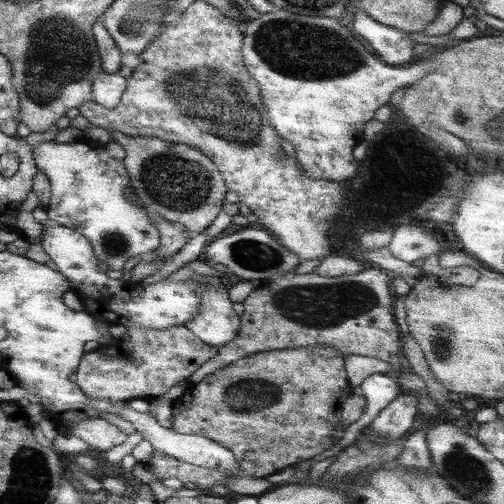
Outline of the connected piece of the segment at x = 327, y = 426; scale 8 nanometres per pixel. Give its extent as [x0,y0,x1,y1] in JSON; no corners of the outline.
[147,347,351,496]

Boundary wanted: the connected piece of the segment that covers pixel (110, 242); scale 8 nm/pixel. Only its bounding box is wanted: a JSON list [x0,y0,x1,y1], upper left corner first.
[32,140,159,270]

